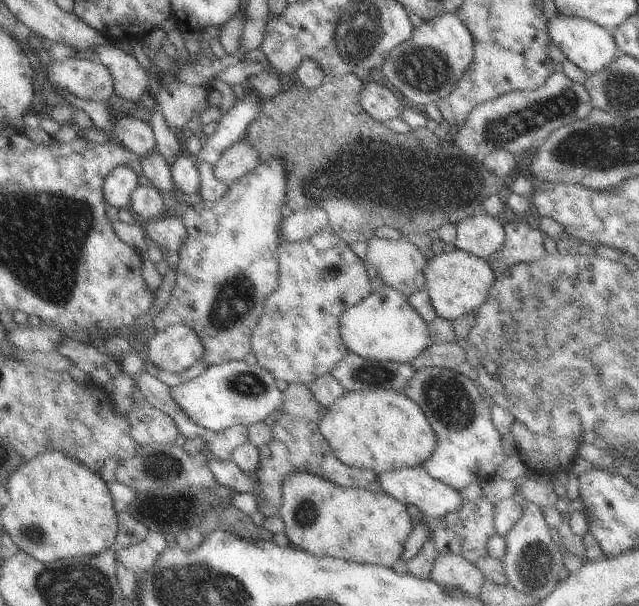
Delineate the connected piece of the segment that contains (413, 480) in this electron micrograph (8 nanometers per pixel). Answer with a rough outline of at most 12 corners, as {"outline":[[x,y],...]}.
{"outline":[[421,466],[374,475],[384,494],[426,518],[464,505],[463,493]]}

